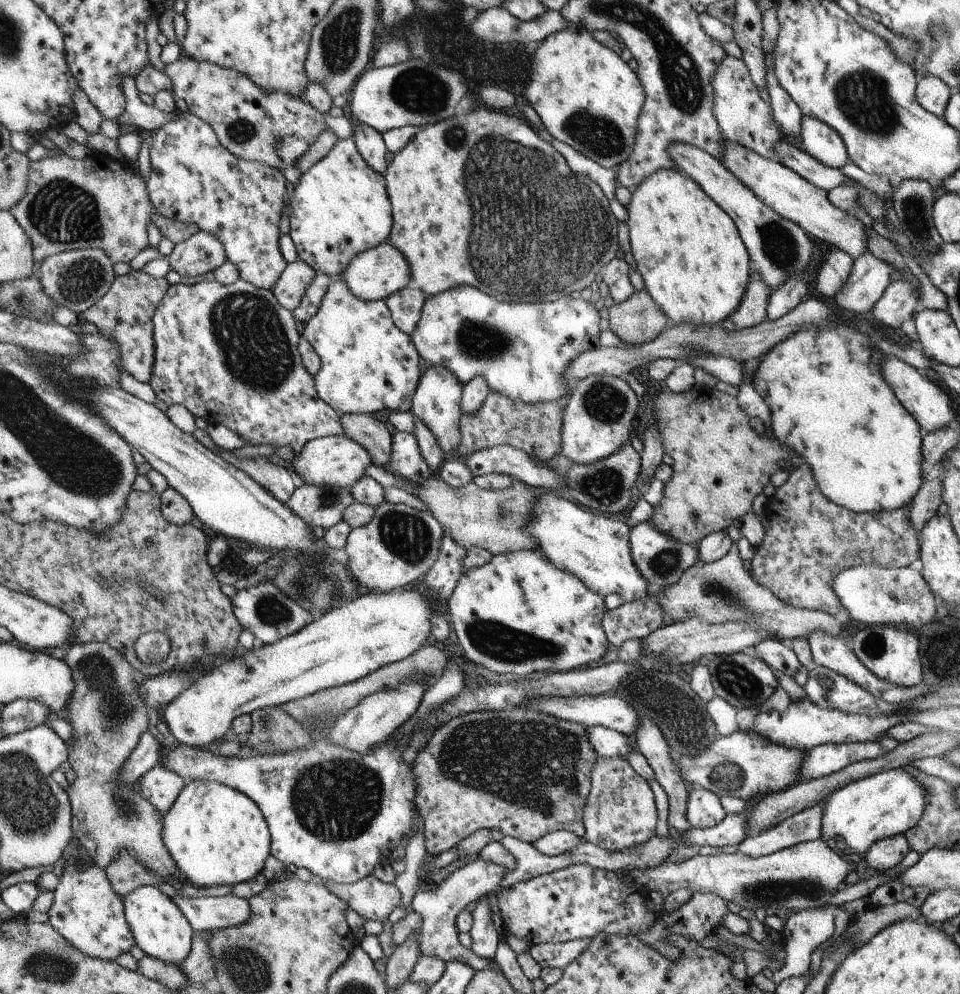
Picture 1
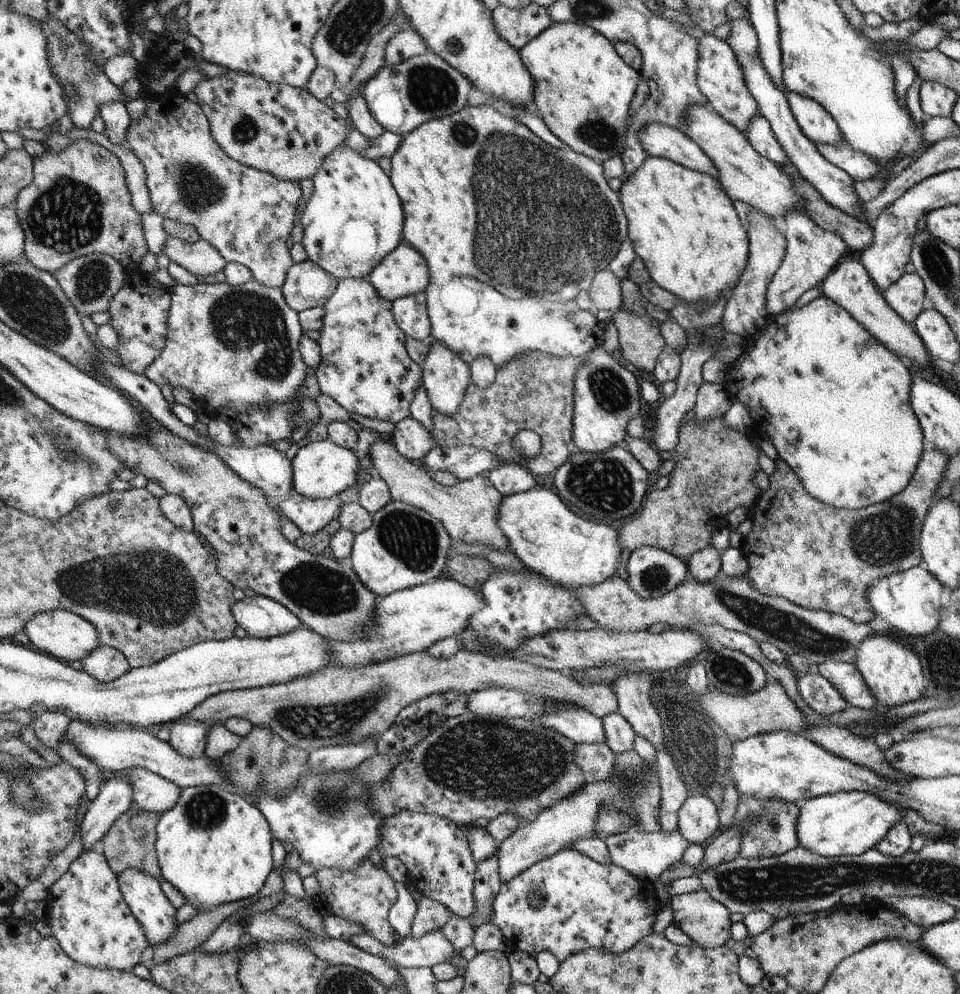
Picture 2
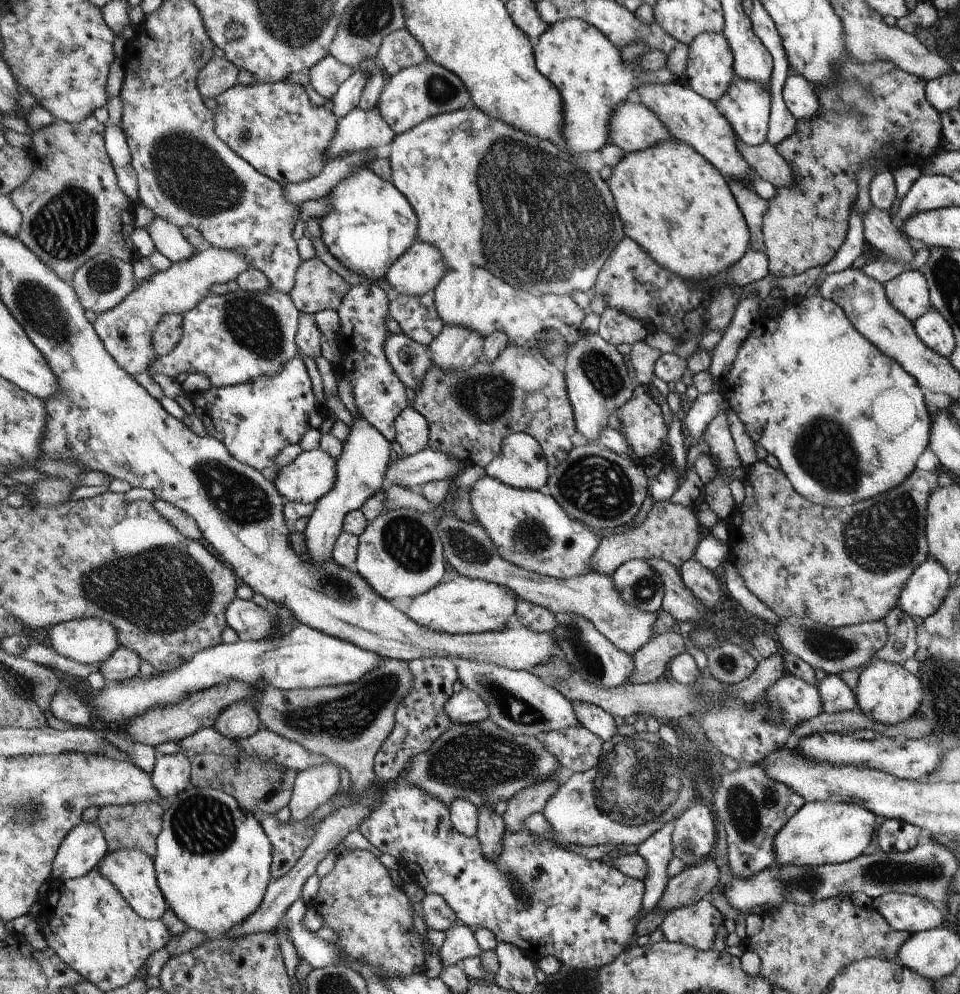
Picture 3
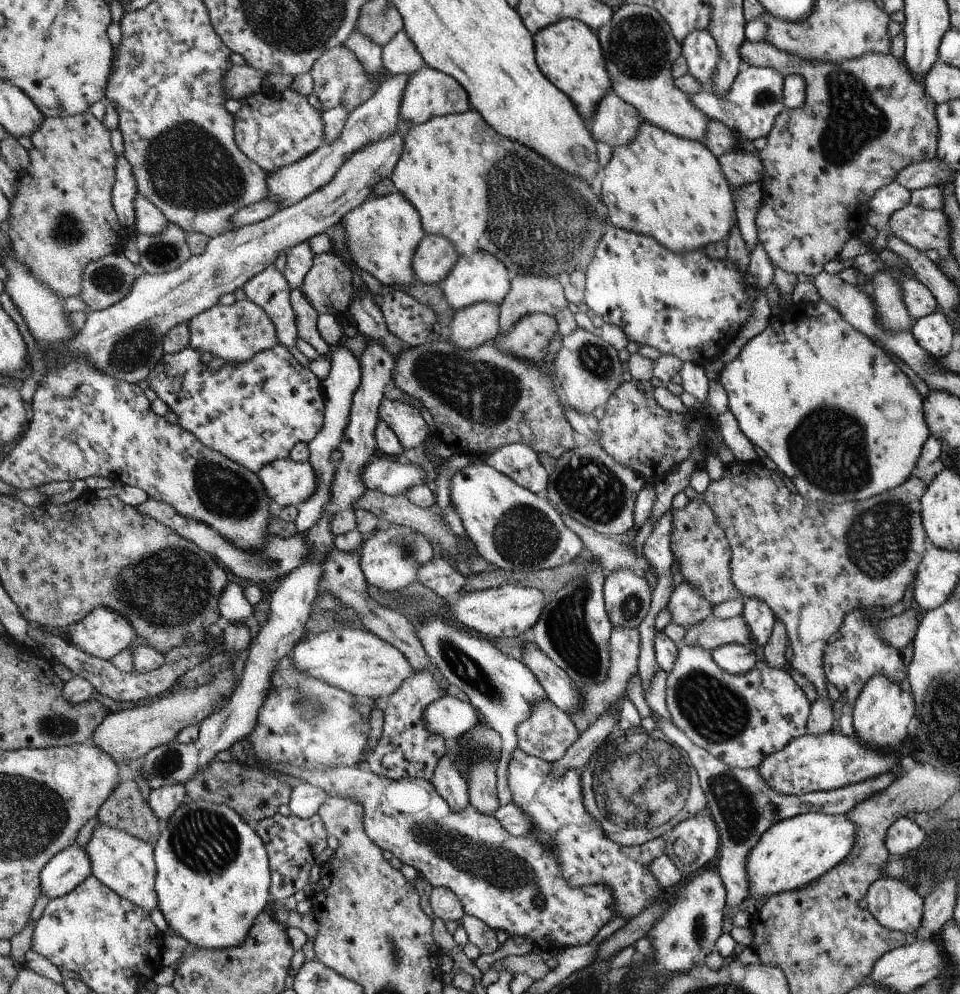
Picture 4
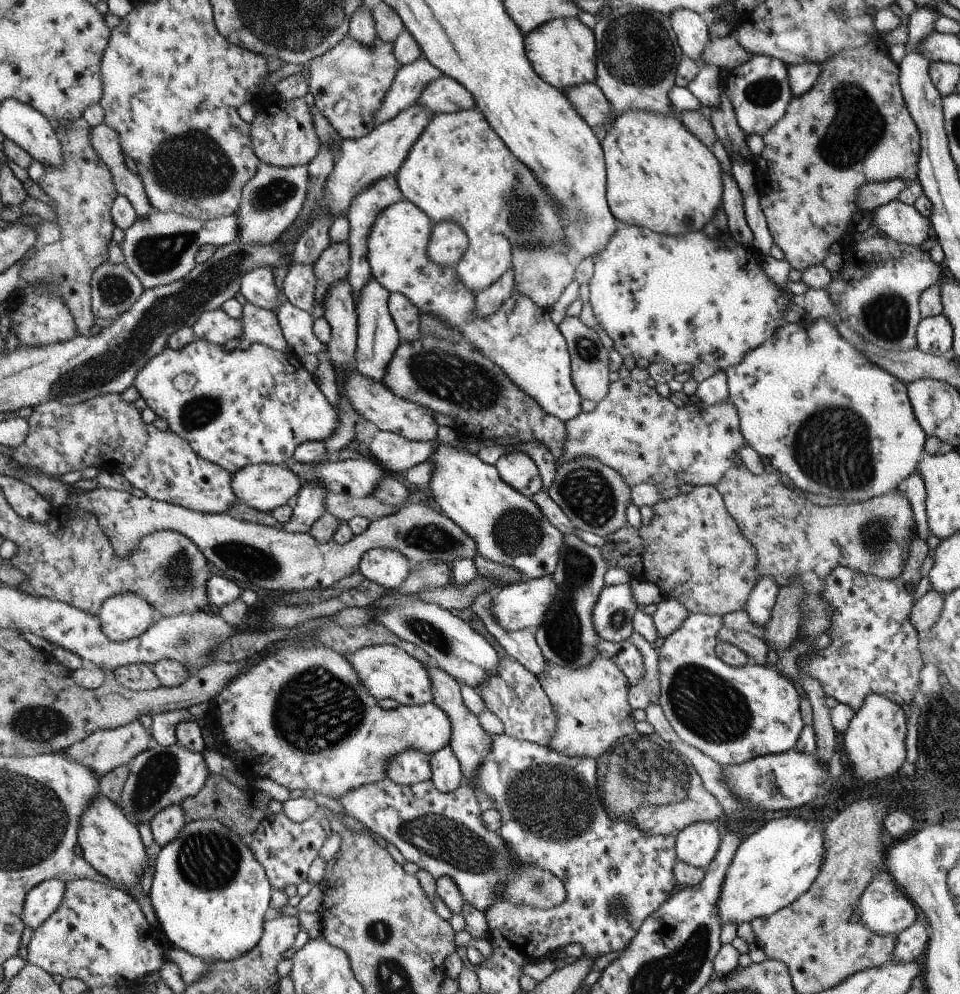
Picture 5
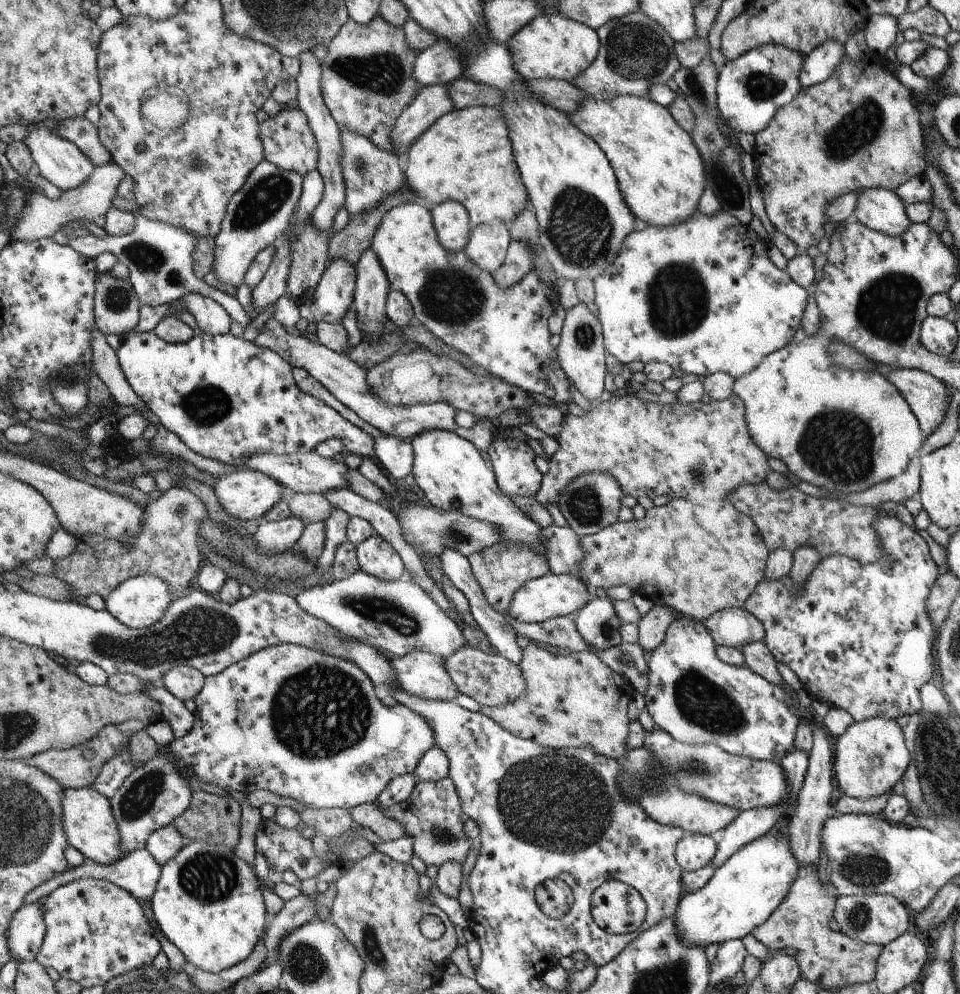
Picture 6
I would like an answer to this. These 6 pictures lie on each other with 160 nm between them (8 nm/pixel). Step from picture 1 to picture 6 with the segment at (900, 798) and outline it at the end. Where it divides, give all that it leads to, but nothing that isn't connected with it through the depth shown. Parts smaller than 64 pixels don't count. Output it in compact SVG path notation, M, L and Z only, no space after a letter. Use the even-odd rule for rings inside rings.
M772 828L736 851L700 889L684 893L676 909L679 936L688 947L703 947L714 942L721 945L743 939L782 904L798 878L800 862L790 846L790 836Z

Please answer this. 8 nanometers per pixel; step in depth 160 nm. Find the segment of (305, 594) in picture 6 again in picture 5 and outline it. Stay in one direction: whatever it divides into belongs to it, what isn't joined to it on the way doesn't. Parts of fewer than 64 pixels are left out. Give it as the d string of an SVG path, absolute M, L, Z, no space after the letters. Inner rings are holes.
M395 589L386 591L368 605L372 611L377 611L371 618L372 623L385 626L388 632L401 640L401 644L412 643L423 648L433 658L434 664L454 677L460 685L467 684L475 689L498 673L500 658L486 639L447 608L422 600L419 594Z

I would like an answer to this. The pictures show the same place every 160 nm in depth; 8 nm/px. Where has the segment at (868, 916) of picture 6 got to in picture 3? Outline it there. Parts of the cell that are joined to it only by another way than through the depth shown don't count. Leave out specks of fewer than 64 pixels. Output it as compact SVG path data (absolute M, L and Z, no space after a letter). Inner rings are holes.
M887 892L873 899L874 908L897 931L918 931L935 929L942 925L942 912L935 903L918 895Z

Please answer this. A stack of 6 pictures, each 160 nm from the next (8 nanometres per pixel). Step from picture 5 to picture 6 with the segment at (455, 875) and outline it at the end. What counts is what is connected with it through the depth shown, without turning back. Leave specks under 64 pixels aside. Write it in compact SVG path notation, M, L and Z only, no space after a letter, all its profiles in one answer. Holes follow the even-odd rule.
M448 776L439 781L419 782L414 787L412 794L400 804L384 809L376 804L383 814L394 820L398 820L407 830L407 835L414 838L413 852L426 865L435 864L440 866L448 860L458 861L464 864L467 854L472 849L477 849L475 840L466 836L466 823L460 821L462 802L459 798L455 783ZM548 878L534 888L534 897L540 911L549 919L564 918L575 901L574 891L562 879Z

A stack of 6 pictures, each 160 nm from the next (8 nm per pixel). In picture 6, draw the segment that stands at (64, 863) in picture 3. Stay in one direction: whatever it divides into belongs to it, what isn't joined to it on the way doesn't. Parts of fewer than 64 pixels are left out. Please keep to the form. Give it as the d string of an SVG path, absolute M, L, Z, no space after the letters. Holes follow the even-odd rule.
M41 902L24 904L11 921L9 938L11 960L15 963L36 961L43 943L45 922Z

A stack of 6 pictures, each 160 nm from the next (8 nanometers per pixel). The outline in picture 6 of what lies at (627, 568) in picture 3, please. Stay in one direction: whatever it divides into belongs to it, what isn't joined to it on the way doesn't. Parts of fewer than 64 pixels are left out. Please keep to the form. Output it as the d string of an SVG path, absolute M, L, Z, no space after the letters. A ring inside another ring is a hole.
M598 597L588 601L573 617L577 631L594 653L601 653L625 640L619 631L622 622L616 616L612 600Z

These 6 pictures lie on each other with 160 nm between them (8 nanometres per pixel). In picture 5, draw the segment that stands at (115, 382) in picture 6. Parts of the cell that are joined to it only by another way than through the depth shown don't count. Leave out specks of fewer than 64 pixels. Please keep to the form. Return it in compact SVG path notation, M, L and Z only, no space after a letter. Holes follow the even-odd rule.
M82 117L74 121L72 128L68 132L57 131L59 139L63 143L64 162L60 169L46 170L46 175L42 178L42 183L38 184L56 204L58 208L54 211L59 216L58 228L61 230L61 239L56 243L40 246L37 245L23 260L21 278L26 283L56 283L61 288L67 305L71 307L71 313L75 317L75 325L78 327L78 334L91 337L92 326L94 326L94 311L91 306L91 281L94 279L94 272L103 262L107 261L107 242L112 240L112 230L115 223L111 217L111 209L114 207L115 198L118 195L115 189L114 176L110 172L105 162L100 160L98 152L91 145L90 126Z

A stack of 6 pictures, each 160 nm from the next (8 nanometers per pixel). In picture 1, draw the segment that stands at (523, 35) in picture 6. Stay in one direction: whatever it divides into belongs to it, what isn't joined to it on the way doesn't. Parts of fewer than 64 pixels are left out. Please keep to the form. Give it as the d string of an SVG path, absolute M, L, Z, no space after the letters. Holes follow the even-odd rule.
M568 26L555 32L535 44L530 53L530 80L526 84L525 97L538 113L545 129L554 138L579 150L604 168L615 169L627 161L634 152L639 117L646 100L638 74L634 74L618 54L596 41L593 34L583 27Z

